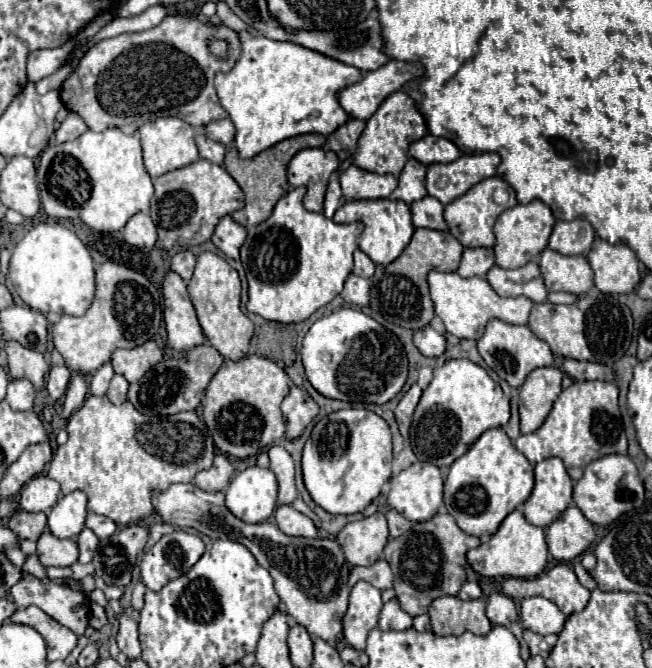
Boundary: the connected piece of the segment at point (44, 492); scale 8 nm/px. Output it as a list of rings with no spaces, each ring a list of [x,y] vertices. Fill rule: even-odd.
[[[36,476],[22,488],[20,506],[26,512],[46,512],[58,502],[58,496],[60,484],[56,484],[56,480],[48,476]]]

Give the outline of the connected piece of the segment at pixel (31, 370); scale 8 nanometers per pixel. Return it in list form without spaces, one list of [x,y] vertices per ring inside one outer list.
[[[8,342],[6,354],[8,354],[10,376],[32,380],[32,386],[38,392],[44,386],[44,376],[50,370],[46,358],[40,352],[32,352],[28,348],[22,348],[18,342]]]

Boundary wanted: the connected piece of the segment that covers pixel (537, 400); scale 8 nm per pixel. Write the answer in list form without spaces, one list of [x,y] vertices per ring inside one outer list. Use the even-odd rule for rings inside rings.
[[[536,368],[520,388],[520,432],[530,434],[542,426],[562,390],[562,370]]]

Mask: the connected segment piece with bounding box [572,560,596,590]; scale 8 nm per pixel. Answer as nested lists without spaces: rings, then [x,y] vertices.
[[[576,560],[576,562],[572,562],[572,568],[574,568],[574,574],[578,576],[578,580],[580,580],[580,584],[582,586],[586,586],[588,590],[594,590],[596,588],[596,582],[592,580],[592,576],[582,568],[582,564]]]

